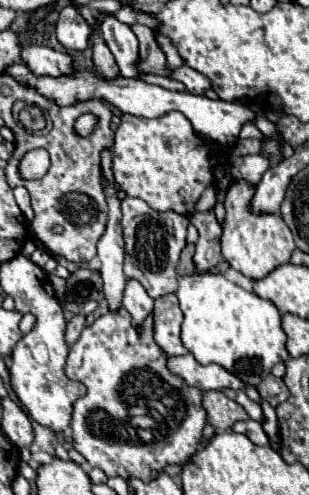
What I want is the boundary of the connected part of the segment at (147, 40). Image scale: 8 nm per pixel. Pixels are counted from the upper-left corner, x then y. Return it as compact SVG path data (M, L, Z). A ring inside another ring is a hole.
M142 24L131 25L132 31L139 40L139 59L135 63L139 73L155 73L155 75L169 75L165 69L165 53L159 49L155 32Z

